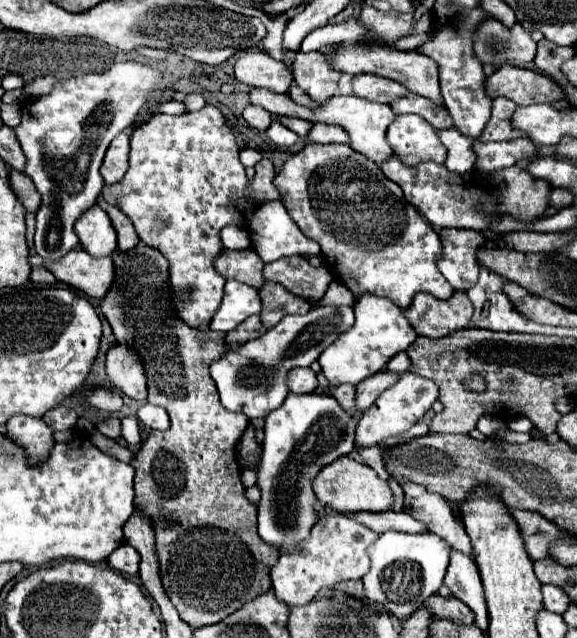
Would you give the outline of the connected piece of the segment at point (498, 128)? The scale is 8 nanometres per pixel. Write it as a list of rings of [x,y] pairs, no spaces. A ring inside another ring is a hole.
[[[495,97],[493,107],[491,107],[491,119],[483,129],[483,135],[479,137],[483,143],[487,141],[509,141],[509,139],[519,139],[525,137],[519,129],[511,127],[513,113],[517,109],[517,103],[513,103],[507,97]]]

